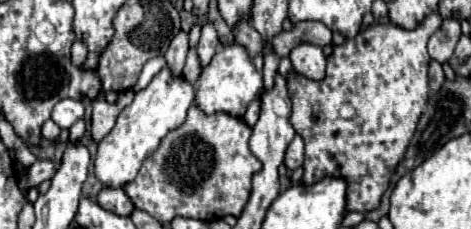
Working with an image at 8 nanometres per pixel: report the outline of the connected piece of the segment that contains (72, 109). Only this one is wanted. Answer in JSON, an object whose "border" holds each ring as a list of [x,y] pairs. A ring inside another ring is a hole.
{"border":[[[65,98],[61,102],[55,104],[53,108],[53,122],[59,126],[59,128],[71,128],[77,120],[81,120],[85,116],[85,106],[81,100],[71,100],[71,98]]]}

